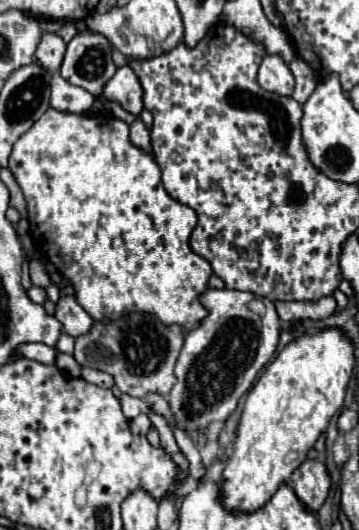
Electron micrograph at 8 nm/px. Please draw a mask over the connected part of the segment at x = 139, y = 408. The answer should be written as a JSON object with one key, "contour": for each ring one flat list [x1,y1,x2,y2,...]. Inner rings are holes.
{"contour":[[122,394,122,398,120,398,120,406,122,406,122,414,124,414,126,418,134,418,134,416,138,416,138,414,144,412,146,402,140,400,140,398,134,398,134,396,128,396,128,394]]}

